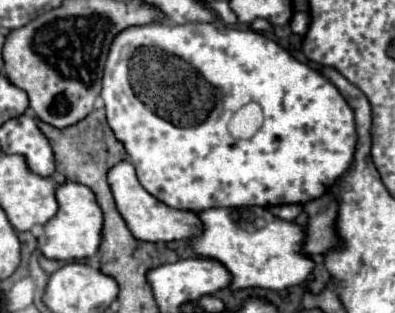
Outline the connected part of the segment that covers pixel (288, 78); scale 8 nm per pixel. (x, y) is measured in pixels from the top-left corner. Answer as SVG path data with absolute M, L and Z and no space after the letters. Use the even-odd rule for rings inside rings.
M190 22L182 26L166 26L166 24L146 24L146 26L130 26L130 30L122 30L114 38L108 50L104 78L102 78L102 98L106 104L106 118L110 128L114 130L116 138L126 146L130 162L136 168L138 180L146 192L154 194L158 200L166 202L178 210L208 210L208 208L240 208L240 206L276 206L276 204L306 204L308 200L320 198L350 166L354 158L356 146L356 130L354 130L354 114L338 88L328 82L320 72L312 70L310 66L294 60L284 48L276 42L264 38L254 30L238 30L224 24L200 24ZM256 102L262 106L264 124L262 128L248 140L232 138L228 132L228 122L232 114L248 104Z

